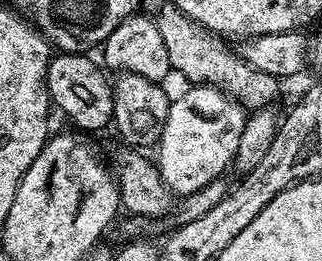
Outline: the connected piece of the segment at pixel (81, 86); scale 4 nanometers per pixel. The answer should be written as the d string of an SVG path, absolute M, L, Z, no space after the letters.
M64 52L50 57L49 71L45 81L52 105L56 109L58 106L77 125L74 127L81 132L101 130L113 121L113 82L111 78L108 78L110 75L100 65L97 67L89 57L88 53L67 54Z

